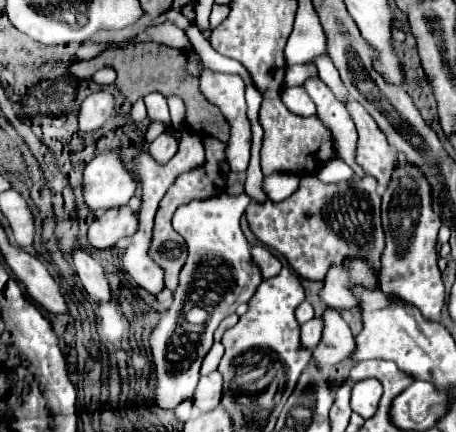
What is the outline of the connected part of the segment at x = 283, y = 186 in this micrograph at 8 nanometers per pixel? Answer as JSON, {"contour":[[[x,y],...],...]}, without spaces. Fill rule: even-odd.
{"contour":[[[272,173],[272,177],[264,177],[264,193],[268,193],[268,199],[272,201],[282,201],[296,191],[298,181],[296,175]]]}

